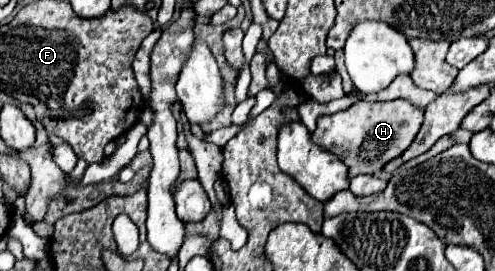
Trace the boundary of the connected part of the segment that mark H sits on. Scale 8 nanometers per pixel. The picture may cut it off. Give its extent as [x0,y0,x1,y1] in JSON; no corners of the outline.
[311,99,423,177]

